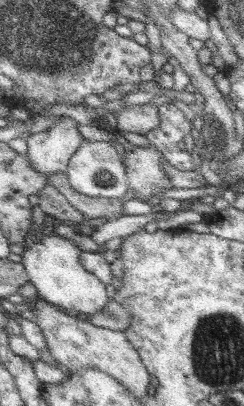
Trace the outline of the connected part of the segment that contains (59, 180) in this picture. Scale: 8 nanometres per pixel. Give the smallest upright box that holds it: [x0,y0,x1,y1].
[48,174,125,221]

